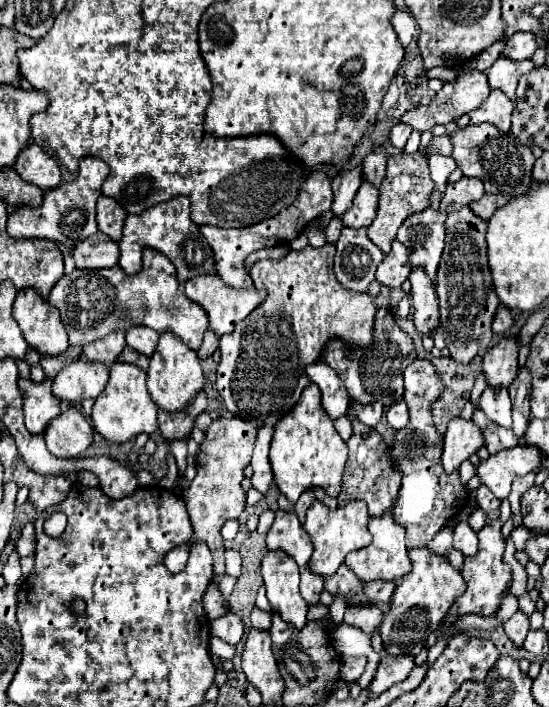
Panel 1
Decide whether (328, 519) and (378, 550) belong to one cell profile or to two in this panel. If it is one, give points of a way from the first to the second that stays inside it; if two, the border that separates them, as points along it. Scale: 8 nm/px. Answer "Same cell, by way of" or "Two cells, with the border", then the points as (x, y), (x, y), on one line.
Two cells, with the border (345, 563), (345, 557), (350, 552), (361, 550), (371, 544), (372, 535), (368, 528), (371, 517)

